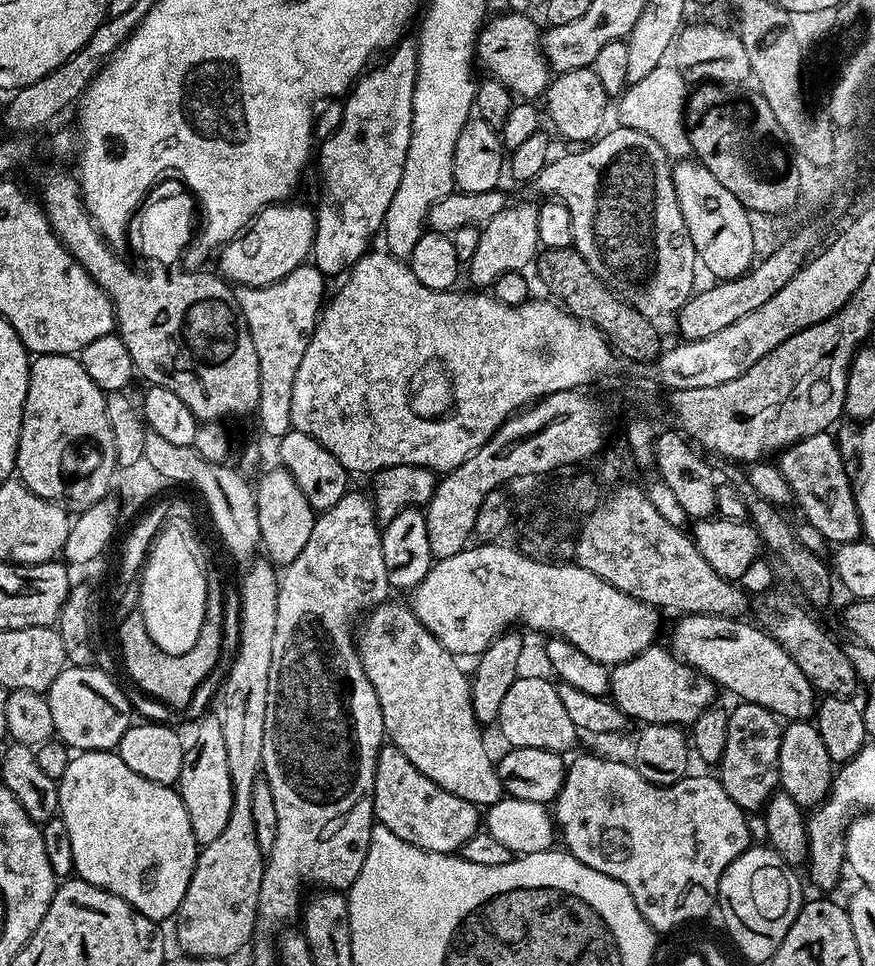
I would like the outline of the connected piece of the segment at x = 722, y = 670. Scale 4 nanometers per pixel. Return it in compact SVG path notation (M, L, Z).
M684 614L677 620L680 621L672 628L671 651L686 661L691 668L697 668L704 676L712 679L712 683L723 691L725 688L726 691L733 692L737 701L762 706L788 722L808 720L815 713L818 705L816 689L808 681L806 674L802 674L798 662L794 662L794 658L790 658L790 654L786 654L786 650L782 650L780 643L768 635L763 627L755 628L754 625L747 624L744 618L730 616Z

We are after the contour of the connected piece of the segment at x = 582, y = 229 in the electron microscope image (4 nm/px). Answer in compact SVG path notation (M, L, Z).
M621 126L614 127L613 132L605 131L599 138L591 141L587 146L580 146L577 152L568 152L565 156L549 159L548 164L538 174L534 181L534 187L541 192L541 197L555 198L560 200L570 210L570 222L574 222L574 238L572 239L576 251L586 258L590 270L598 274L598 278L603 284L607 284L621 300L635 306L638 311L646 317L657 318L679 312L689 296L692 295L696 284L696 268L698 269L698 253L690 234L686 230L686 222L682 218L682 210L678 206L678 194L674 190L672 181L672 164L670 157L664 152L662 146L657 143L657 139L648 133L642 133L638 130L628 129Z

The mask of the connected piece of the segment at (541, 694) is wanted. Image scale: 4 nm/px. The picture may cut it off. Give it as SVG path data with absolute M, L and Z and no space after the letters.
M520 674L506 691L502 700L498 725L500 736L508 748L529 748L530 750L550 750L561 754L575 742L578 730L558 698L556 684L544 676L525 676Z

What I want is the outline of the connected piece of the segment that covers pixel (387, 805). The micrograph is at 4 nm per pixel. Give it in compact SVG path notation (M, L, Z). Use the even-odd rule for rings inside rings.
M391 742L381 747L374 774L372 810L375 819L386 826L402 842L410 842L427 852L459 853L460 847L482 828L479 807L430 782Z

